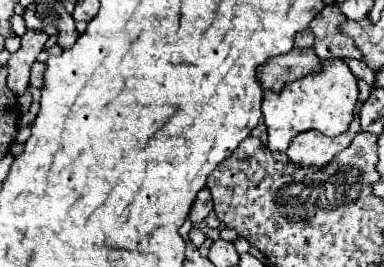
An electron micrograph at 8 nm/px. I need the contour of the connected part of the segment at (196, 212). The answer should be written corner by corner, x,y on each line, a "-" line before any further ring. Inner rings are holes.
203,189
203,191
197,195
197,199
195,199
193,207
191,207
189,221
191,221
191,223
201,223
201,221
209,215
209,211
211,211
211,209
213,209
211,193
209,193
209,189

